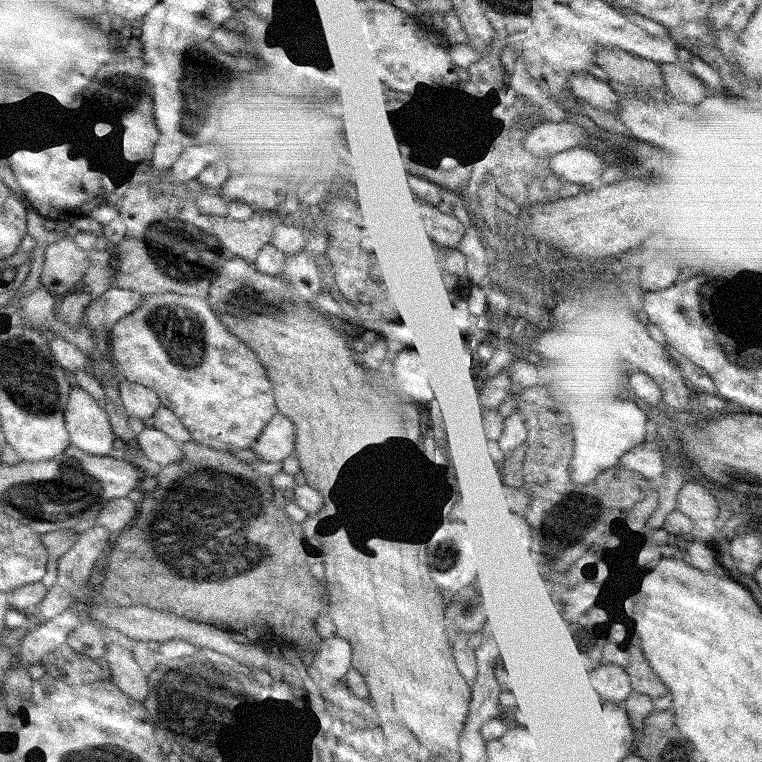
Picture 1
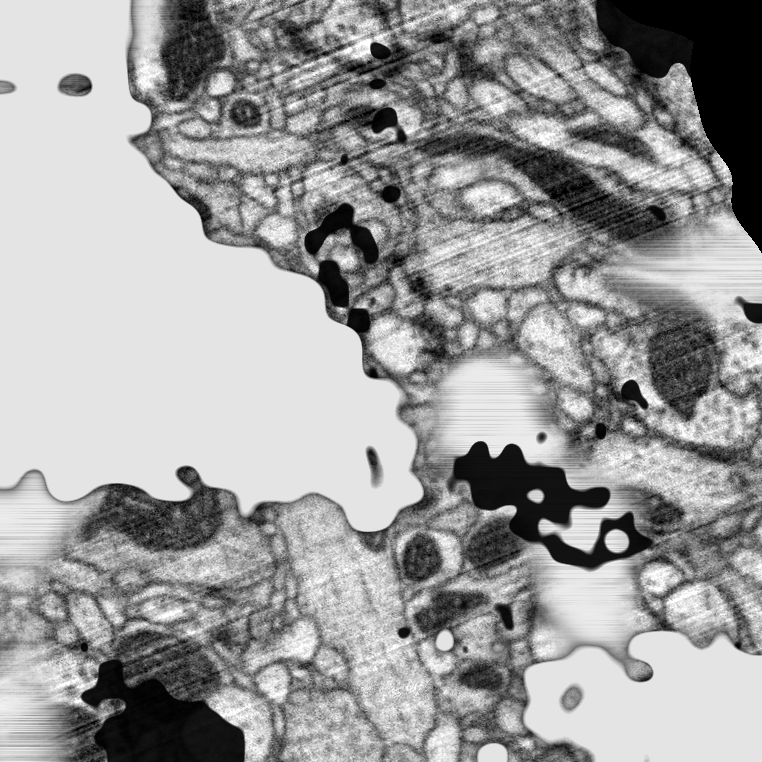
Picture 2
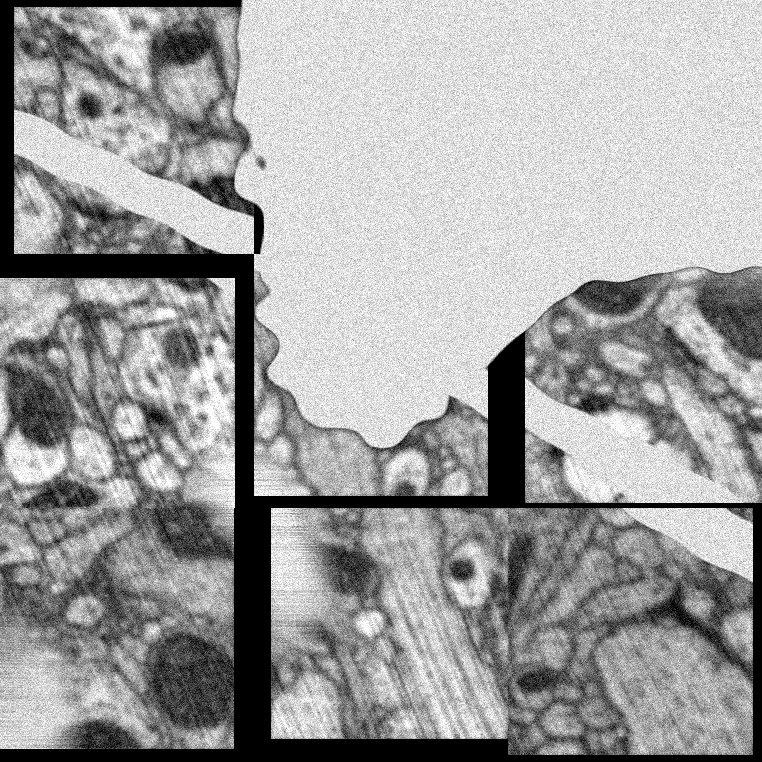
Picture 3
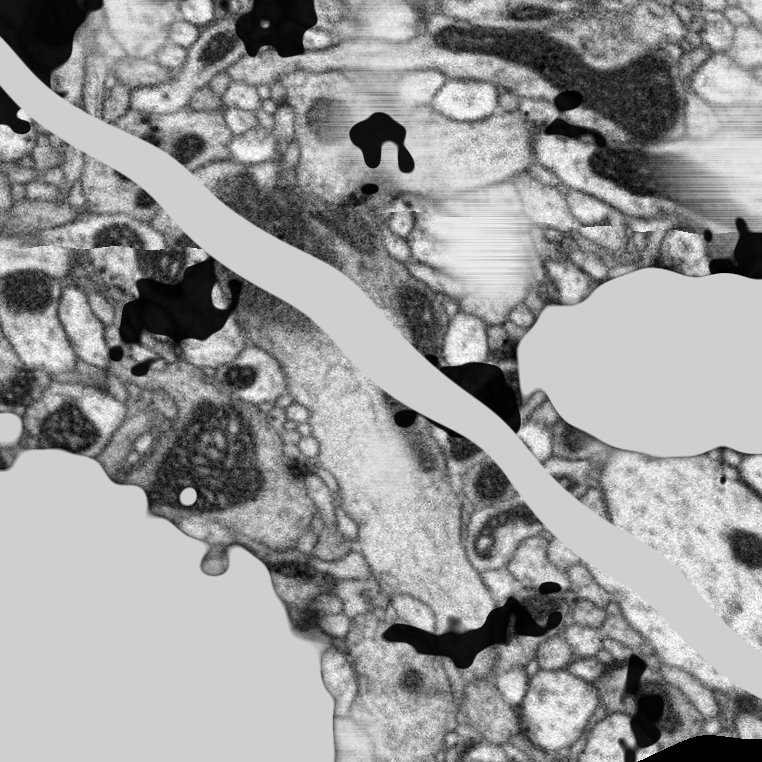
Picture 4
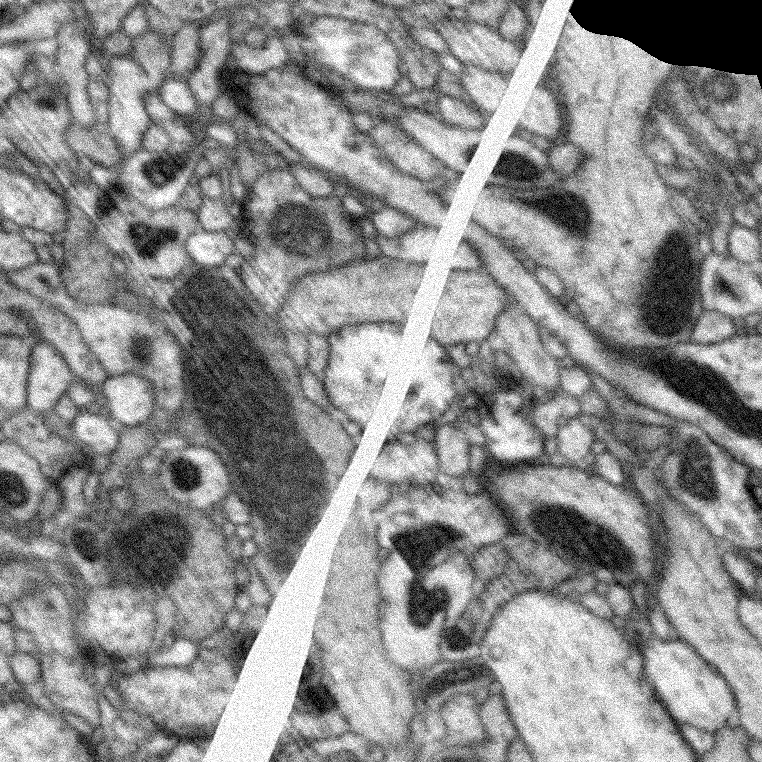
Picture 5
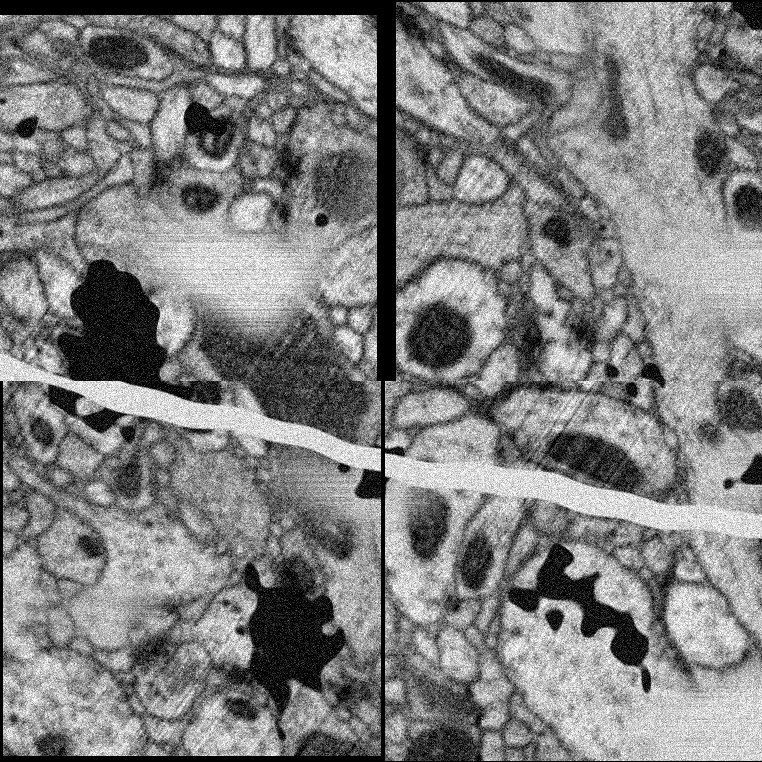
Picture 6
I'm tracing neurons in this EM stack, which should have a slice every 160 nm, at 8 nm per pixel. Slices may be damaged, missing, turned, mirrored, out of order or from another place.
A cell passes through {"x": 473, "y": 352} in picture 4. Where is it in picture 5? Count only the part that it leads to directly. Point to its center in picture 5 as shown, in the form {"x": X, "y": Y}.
{"x": 371, "y": 494}

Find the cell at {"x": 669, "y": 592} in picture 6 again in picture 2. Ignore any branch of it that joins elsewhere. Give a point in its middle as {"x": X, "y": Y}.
{"x": 698, "y": 613}

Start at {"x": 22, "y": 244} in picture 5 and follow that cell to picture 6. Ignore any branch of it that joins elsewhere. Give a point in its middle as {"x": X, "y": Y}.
{"x": 5, "y": 178}

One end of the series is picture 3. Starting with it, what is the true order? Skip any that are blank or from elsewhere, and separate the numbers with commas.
3, 1, 2, 4, 5, 6

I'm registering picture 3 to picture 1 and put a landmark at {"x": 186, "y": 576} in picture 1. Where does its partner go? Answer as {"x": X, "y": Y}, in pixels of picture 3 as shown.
{"x": 172, "y": 559}

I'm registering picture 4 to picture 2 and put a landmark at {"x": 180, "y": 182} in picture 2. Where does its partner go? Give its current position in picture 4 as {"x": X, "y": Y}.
{"x": 176, "y": 113}

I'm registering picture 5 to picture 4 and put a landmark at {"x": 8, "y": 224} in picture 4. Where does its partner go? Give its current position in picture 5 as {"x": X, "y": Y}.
{"x": 47, "y": 295}

